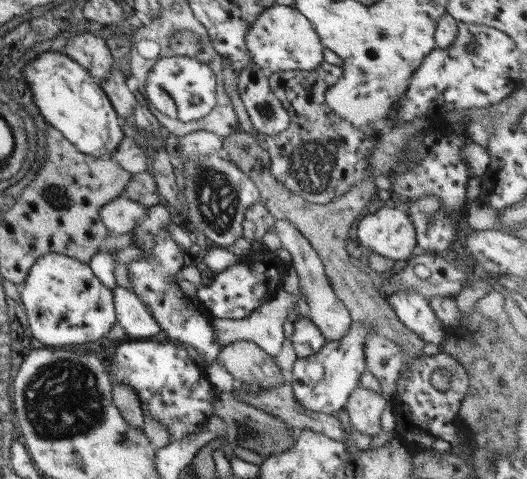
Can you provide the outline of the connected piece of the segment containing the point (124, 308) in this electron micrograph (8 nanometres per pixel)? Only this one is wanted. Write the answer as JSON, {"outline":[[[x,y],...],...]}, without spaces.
{"outline":[[[118,286],[112,290],[116,319],[129,339],[139,340],[162,332],[148,305],[134,291]]]}

